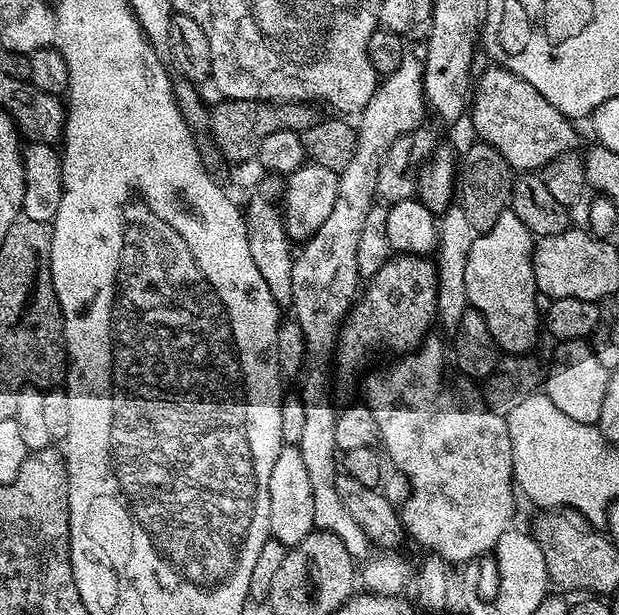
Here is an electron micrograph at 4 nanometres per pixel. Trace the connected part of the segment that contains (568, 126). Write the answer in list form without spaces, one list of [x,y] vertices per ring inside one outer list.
[[[495,65],[489,68],[477,78],[470,107],[475,136],[481,142],[498,149],[513,170],[523,172],[541,170],[554,157],[577,148],[578,137],[574,129],[575,124],[567,116],[555,109],[554,105],[546,101],[528,81],[524,81],[517,74]]]

